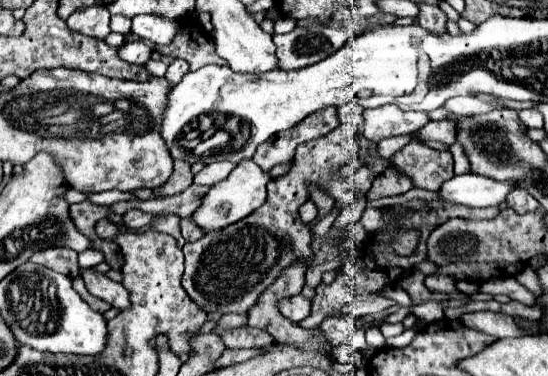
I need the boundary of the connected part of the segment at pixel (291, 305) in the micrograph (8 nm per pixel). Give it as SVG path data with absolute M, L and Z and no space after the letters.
M295 295L291 299L285 299L279 303L279 311L293 323L301 323L311 313L311 301L303 295Z

